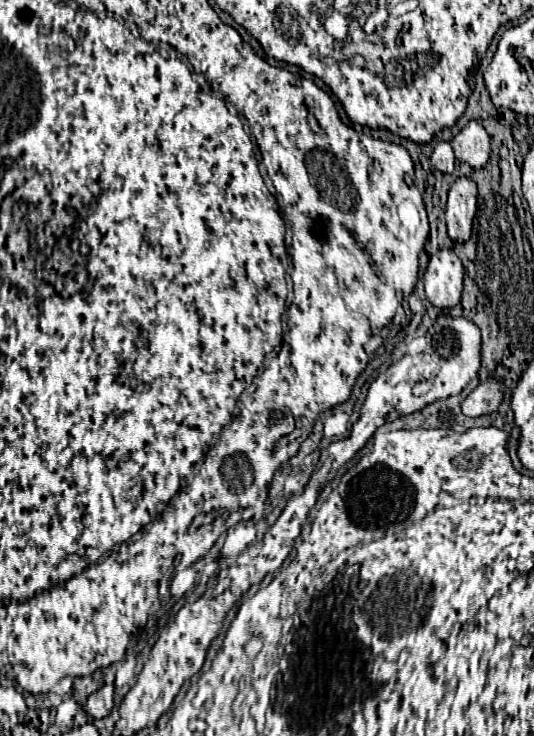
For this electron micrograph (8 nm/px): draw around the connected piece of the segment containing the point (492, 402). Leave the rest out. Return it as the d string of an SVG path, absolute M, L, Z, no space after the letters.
M489 376L487 380L483 380L461 404L463 414L477 418L477 416L485 416L485 414L493 414L497 412L497 408L503 402L503 390L501 390L501 380L495 376Z

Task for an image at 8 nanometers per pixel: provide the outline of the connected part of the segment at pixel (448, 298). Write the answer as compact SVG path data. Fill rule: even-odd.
M453 250L431 256L425 272L425 296L435 308L453 308L461 302L465 268Z

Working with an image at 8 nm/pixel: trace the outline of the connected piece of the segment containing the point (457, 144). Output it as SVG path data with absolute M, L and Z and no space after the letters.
M471 120L453 140L453 150L459 162L467 162L471 168L479 170L487 164L491 153L490 138L481 122Z

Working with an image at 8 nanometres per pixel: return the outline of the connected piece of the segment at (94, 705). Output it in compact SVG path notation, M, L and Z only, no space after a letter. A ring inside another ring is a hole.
M105 684L97 692L89 694L87 700L85 700L85 704L83 704L85 714L89 718L93 718L93 720L99 720L99 718L107 716L109 710L113 708L113 692L115 692L115 688L111 684Z

